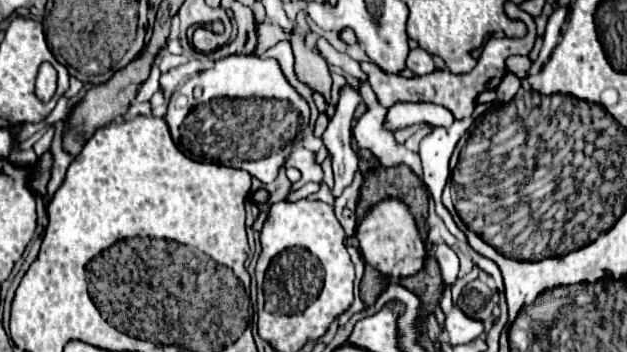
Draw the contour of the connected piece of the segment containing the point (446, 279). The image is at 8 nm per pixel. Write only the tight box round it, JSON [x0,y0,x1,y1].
[435,243,459,287]

